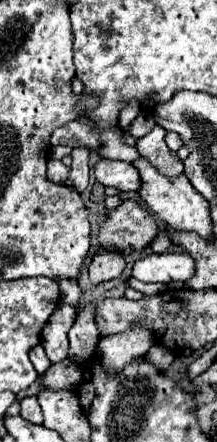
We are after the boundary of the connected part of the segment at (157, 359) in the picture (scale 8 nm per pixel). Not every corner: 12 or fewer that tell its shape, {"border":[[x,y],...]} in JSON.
{"border":[[154,344],[144,358],[158,366],[160,372],[172,364],[176,356]]}

